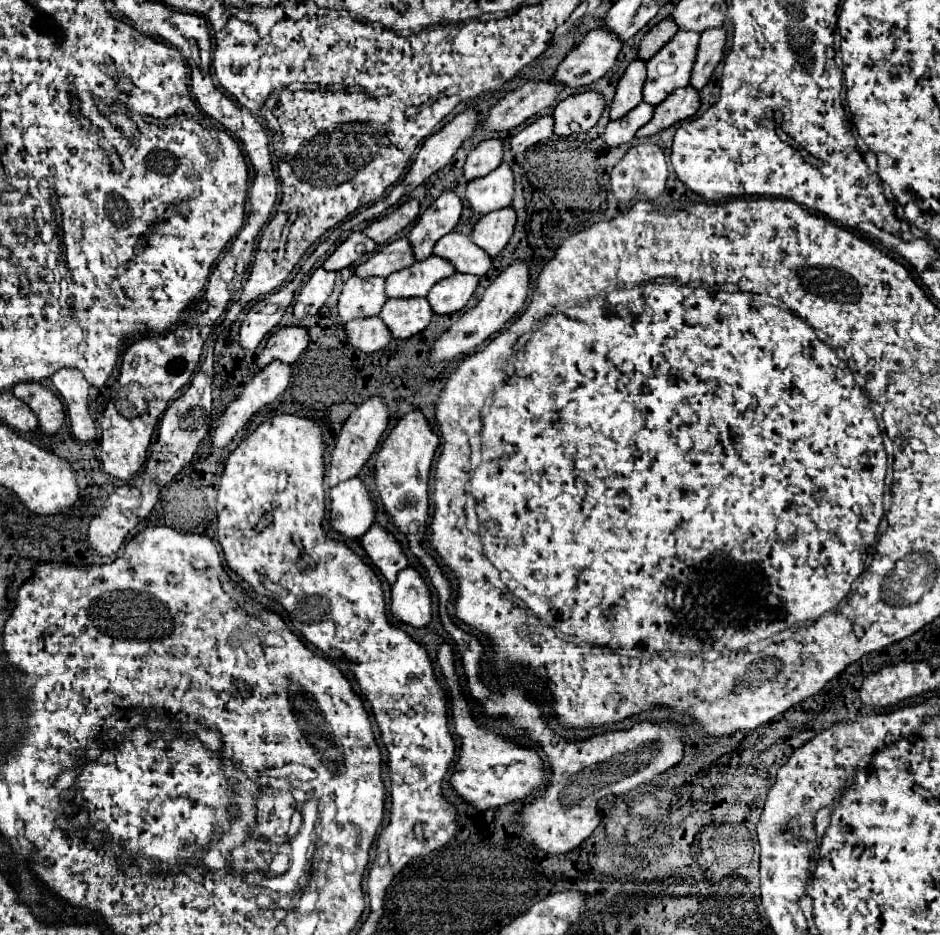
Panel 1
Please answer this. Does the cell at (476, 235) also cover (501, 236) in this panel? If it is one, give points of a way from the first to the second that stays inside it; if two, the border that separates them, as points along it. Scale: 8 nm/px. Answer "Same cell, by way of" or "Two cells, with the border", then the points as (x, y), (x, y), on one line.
Same cell, by way of (489, 241)

